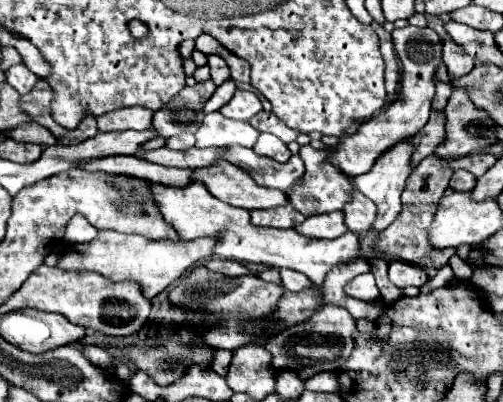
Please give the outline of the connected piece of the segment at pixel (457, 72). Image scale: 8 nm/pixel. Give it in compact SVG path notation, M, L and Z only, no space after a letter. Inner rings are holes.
M450 38L444 40L442 60L444 60L444 64L446 64L446 68L448 68L448 76L450 76L452 80L466 76L466 74L474 68L474 60L472 60L464 50L460 50L460 46L454 44Z

